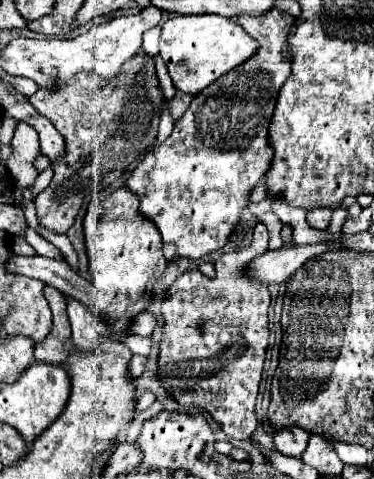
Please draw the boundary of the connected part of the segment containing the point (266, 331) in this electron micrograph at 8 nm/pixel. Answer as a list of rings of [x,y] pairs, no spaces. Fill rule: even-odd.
[[[257,222],[251,246],[225,252],[217,260],[215,264],[217,274],[227,276],[225,286],[219,280],[215,286],[215,278],[209,280],[199,270],[191,270],[181,278],[177,278],[167,288],[169,296],[161,308],[165,318],[163,336],[161,336],[161,354],[159,354],[159,376],[163,380],[163,386],[167,388],[167,392],[173,394],[173,398],[179,404],[199,404],[201,408],[205,408],[213,416],[213,420],[223,424],[227,436],[235,440],[249,440],[251,434],[257,430],[259,420],[255,416],[255,400],[260,391],[271,390],[273,374],[279,363],[282,343],[280,319],[286,287],[284,284],[267,286],[249,276],[249,260],[261,256],[261,252],[265,252],[265,246],[267,246],[267,228],[263,222]],[[197,322],[203,322],[203,336],[197,336],[195,330]]]

